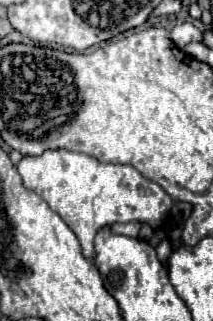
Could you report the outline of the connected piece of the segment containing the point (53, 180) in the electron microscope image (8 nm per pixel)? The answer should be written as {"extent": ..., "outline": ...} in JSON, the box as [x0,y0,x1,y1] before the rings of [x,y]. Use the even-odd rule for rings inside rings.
{"extent":[17,150,173,260],"outline":[[[47,150],[41,156],[23,156],[17,164],[25,188],[35,190],[53,212],[75,232],[81,242],[83,256],[93,260],[93,238],[99,228],[117,222],[147,222],[151,228],[165,224],[173,206],[171,196],[155,182],[141,176],[133,166],[103,164],[97,158],[71,150]]]}

